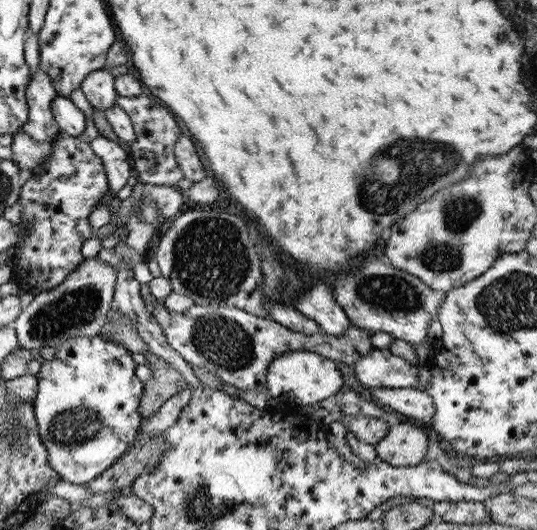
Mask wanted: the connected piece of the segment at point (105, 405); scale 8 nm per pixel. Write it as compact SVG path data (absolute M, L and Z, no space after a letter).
M96 335L70 338L56 348L52 359L41 360L40 370L35 376L37 391L32 401L33 413L40 442L47 450L48 464L62 481L87 485L120 457L128 446L132 446L141 428L137 406L143 389L143 382L134 374L135 367L129 350Z

